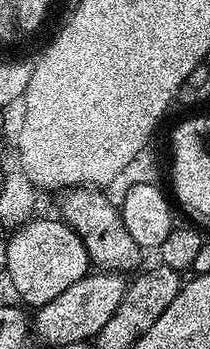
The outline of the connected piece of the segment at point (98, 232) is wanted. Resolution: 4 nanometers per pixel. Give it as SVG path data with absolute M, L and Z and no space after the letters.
M75 187L69 190L63 197L61 216L63 220L74 229L84 242L93 266L104 271L128 271L139 268L142 250L124 227L121 210L102 193L101 190L92 187Z

